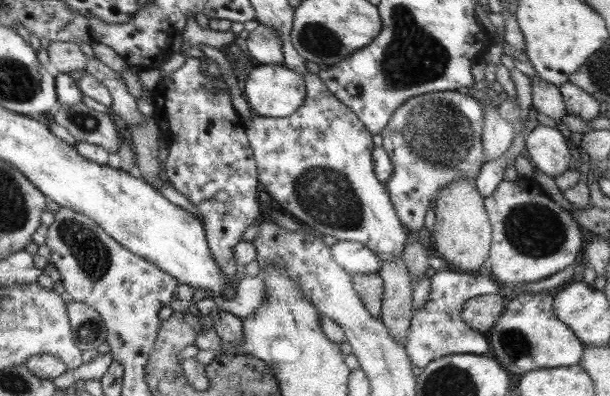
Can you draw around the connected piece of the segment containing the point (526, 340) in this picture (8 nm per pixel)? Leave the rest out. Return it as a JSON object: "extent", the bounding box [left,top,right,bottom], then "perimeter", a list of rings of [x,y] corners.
{"extent":[487,295,584,375],"perimeter":[[[520,295],[504,307],[502,316],[487,333],[494,357],[504,369],[524,375],[532,369],[546,367],[570,367],[579,365],[584,355],[584,345],[565,323],[558,320],[554,312],[554,295]]]}

